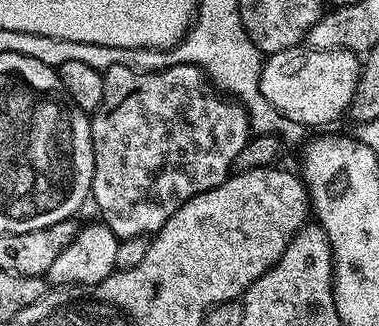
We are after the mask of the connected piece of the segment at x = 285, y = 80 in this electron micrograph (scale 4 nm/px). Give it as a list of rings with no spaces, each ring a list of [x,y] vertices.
[[[287,47],[272,52],[264,60],[259,92],[285,118],[300,127],[321,129],[350,110],[361,71],[362,60],[354,51]]]

